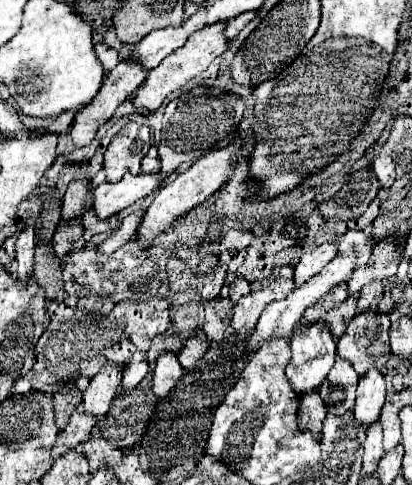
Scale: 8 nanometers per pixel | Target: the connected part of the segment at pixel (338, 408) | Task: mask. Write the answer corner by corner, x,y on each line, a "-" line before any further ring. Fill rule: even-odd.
338,358
326,376
326,380
320,384
318,394
322,396
322,402
326,404
328,412
342,416
354,408
354,396
360,376
354,372
350,362

